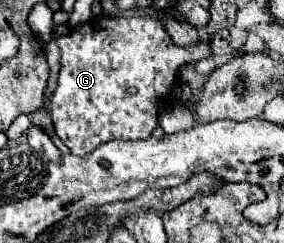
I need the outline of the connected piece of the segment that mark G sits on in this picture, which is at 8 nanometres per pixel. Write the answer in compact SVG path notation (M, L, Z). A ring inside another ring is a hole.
M97 17L83 25L77 25L69 35L55 39L61 51L61 71L59 87L49 99L49 115L59 139L69 147L77 157L87 157L95 147L111 141L113 137L121 139L145 139L151 137L151 131L159 127L159 113L163 111L167 99L173 93L177 81L177 71L187 63L197 63L211 53L209 41L199 39L195 45L179 47L171 41L165 31L165 23L159 17ZM127 87L137 87L137 93L127 93Z

